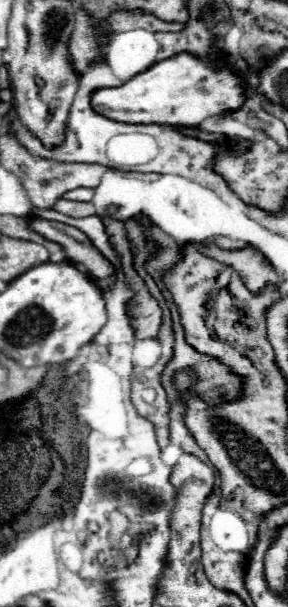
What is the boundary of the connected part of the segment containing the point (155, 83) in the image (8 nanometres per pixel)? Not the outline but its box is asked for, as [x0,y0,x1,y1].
[92,54,244,126]

